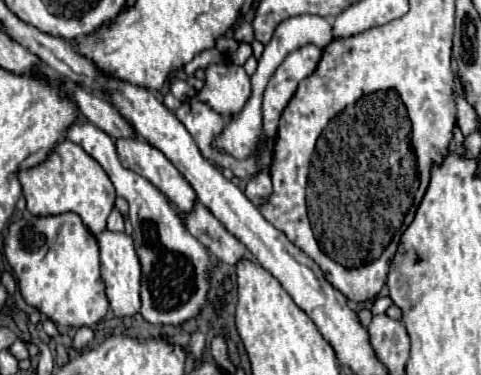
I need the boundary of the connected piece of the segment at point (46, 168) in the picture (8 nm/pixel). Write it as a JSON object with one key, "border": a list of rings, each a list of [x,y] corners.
{"border":[[[62,140],[46,162],[34,166],[32,170],[20,172],[20,184],[24,188],[26,204],[32,214],[46,216],[46,214],[76,212],[92,234],[100,234],[106,230],[106,218],[114,208],[116,190],[104,168],[78,144]]]}

